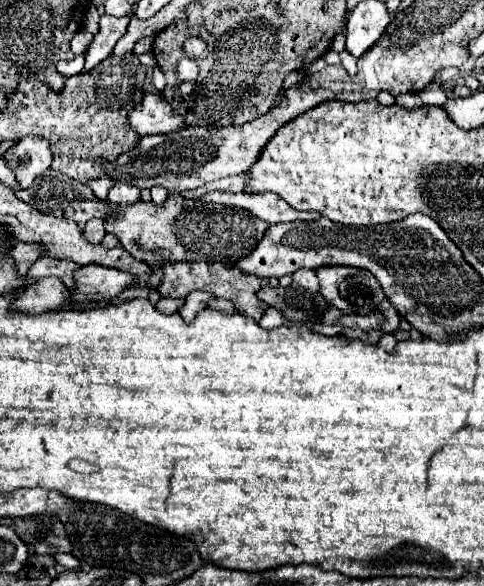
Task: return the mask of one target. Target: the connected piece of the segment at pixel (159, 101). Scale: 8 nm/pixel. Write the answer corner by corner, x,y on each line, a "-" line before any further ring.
144,94
142,104
130,114
128,126
136,130
140,136
146,134
164,134
174,132
176,128
186,126
180,120
180,114
172,110
172,106
158,94

